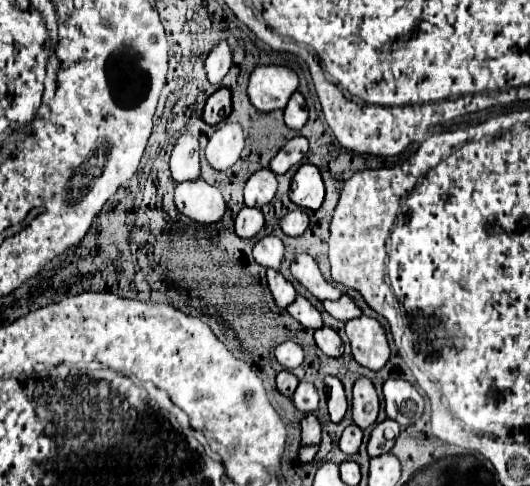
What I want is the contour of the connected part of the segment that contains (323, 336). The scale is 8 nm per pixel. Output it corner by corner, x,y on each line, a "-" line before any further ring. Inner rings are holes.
319,328
315,330
315,342
317,346
323,350
325,356
331,356
331,358
339,358
343,354
343,342
339,338
339,334
333,330
333,328

